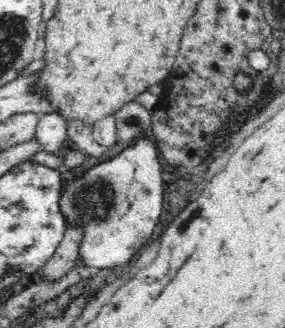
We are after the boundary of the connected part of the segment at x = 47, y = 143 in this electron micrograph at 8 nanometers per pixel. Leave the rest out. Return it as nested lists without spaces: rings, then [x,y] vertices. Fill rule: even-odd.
[[[44,113],[40,115],[35,139],[42,143],[42,151],[58,154],[62,150],[62,142],[66,140],[66,137],[66,121],[60,114]]]

